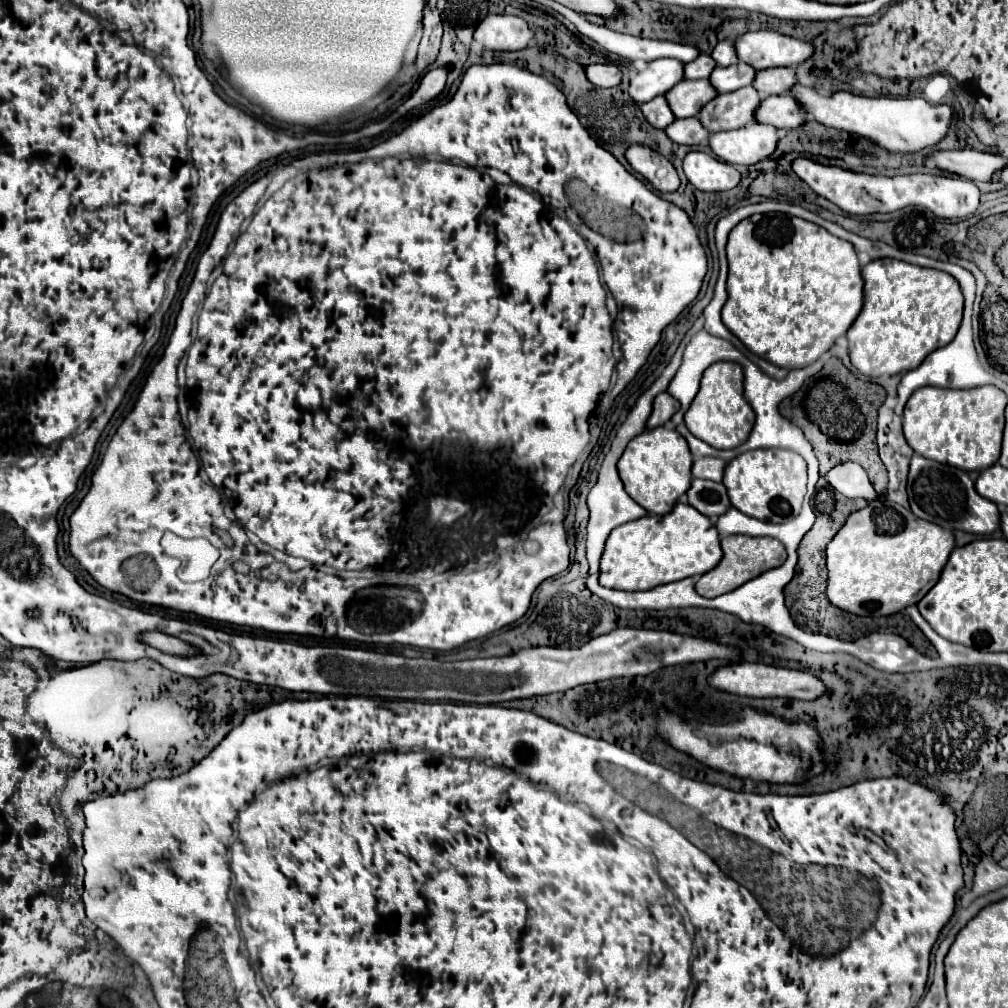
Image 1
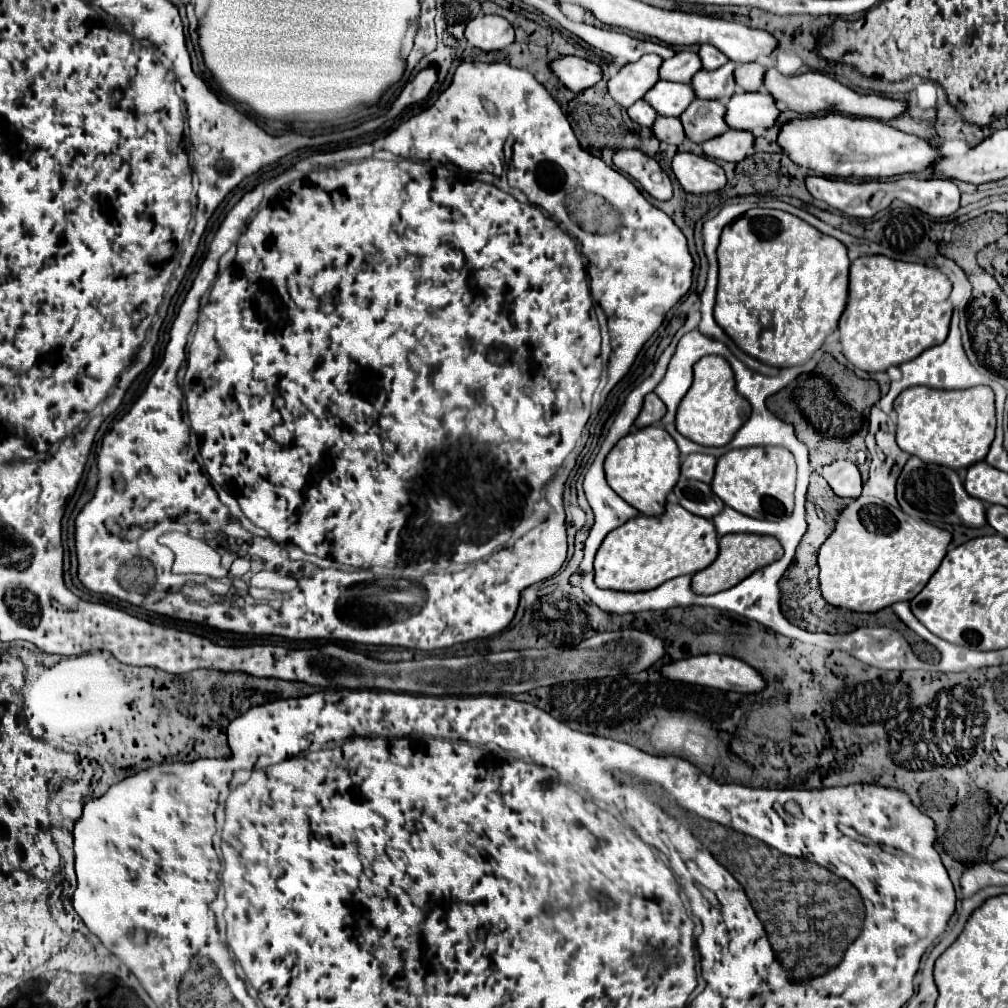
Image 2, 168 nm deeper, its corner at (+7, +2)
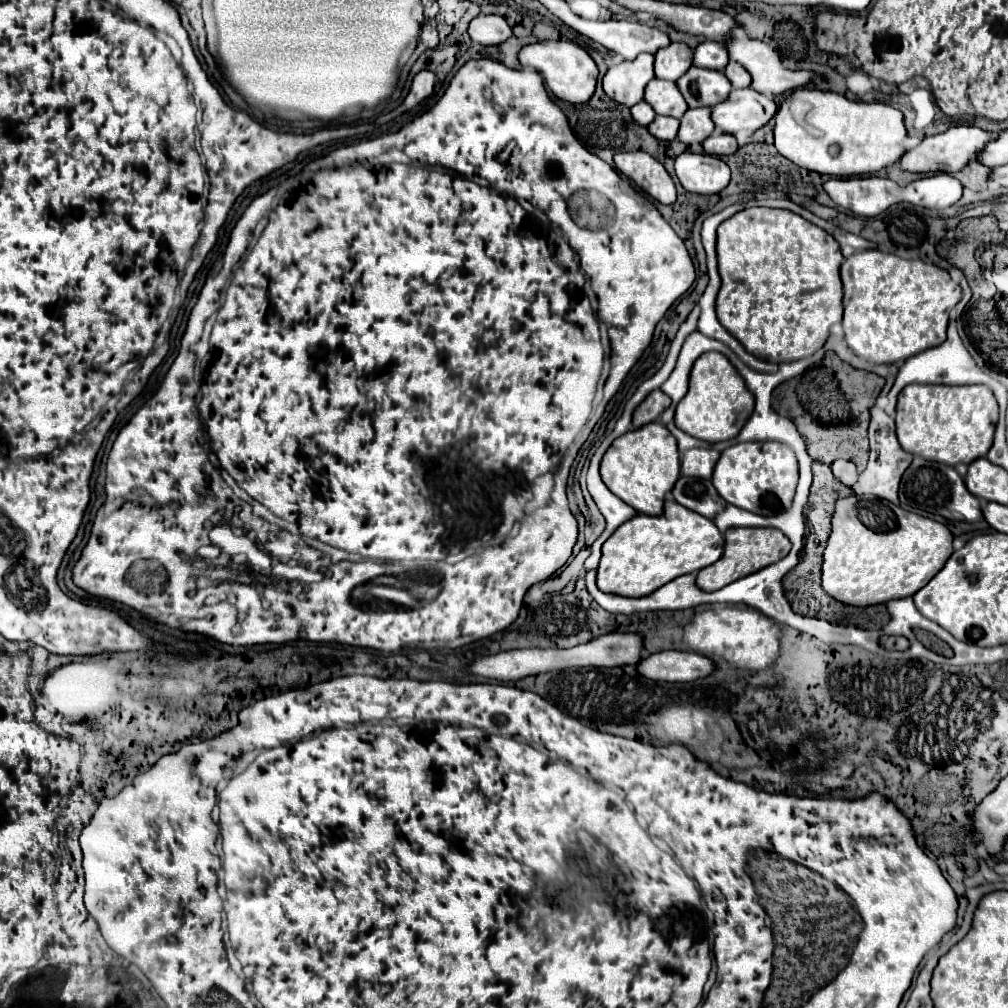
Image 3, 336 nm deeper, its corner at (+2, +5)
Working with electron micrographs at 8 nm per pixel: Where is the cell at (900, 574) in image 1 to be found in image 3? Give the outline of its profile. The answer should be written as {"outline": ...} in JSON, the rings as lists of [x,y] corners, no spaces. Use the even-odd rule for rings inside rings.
{"outline":[[[848,496],[836,502],[832,534],[824,550],[822,588],[842,604],[874,606],[916,594],[952,554],[948,526],[906,512],[876,496]]]}

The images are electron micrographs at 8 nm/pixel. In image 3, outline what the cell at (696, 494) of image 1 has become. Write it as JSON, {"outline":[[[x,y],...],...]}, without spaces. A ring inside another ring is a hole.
{"outline":[[[680,476],[672,488],[672,494],[678,504],[682,504],[682,506],[706,516],[706,518],[714,518],[728,504],[716,492],[714,484],[710,480],[702,480],[702,478]]]}

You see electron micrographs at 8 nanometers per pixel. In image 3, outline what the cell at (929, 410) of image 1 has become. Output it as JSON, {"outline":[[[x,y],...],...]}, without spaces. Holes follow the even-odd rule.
{"outline":[[[910,384],[898,394],[896,436],[902,448],[926,460],[956,466],[988,454],[998,422],[998,402],[988,386]]]}

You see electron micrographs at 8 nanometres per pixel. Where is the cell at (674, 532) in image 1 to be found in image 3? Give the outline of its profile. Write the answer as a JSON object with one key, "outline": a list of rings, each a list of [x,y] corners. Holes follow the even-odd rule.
{"outline":[[[666,502],[664,514],[662,516],[644,516],[638,514],[632,520],[624,522],[602,546],[602,558],[598,566],[598,588],[610,594],[620,594],[620,596],[648,596],[666,582],[688,574],[688,572],[698,572],[716,560],[720,560],[724,552],[724,534],[716,528],[716,524],[704,516],[700,516],[694,510],[686,510],[678,502]]]}

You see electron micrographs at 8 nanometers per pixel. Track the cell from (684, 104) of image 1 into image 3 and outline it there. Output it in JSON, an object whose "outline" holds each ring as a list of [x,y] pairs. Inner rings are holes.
{"outline":[[[654,78],[646,86],[644,100],[654,108],[656,114],[662,114],[662,116],[682,118],[682,114],[688,110],[688,104],[682,98],[682,92],[678,90],[676,82],[666,82],[666,80]]]}

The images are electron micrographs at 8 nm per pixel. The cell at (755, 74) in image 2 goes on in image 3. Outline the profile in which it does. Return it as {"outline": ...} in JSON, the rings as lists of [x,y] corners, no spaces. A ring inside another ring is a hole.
{"outline":[[[734,60],[728,64],[728,68],[726,68],[724,74],[728,76],[728,80],[730,80],[730,84],[734,88],[750,88],[750,84],[752,84],[750,72],[744,66],[740,66],[738,62],[734,62]]]}

